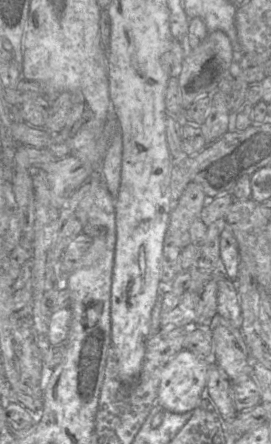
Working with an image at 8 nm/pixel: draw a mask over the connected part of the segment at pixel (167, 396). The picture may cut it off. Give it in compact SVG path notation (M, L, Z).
M181 350L162 371L157 404L173 413L193 411L205 394L210 360Z

